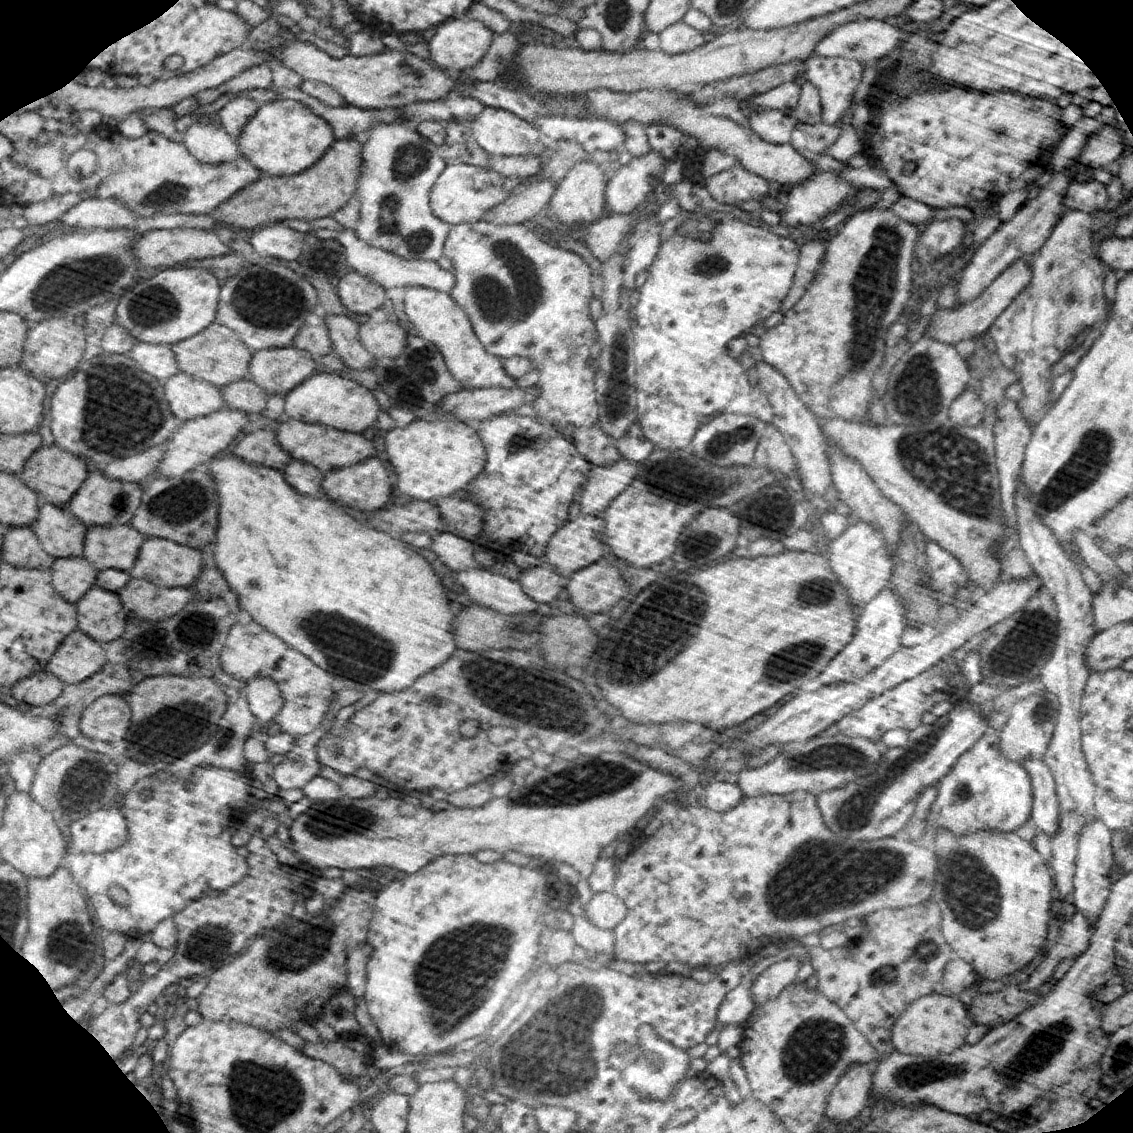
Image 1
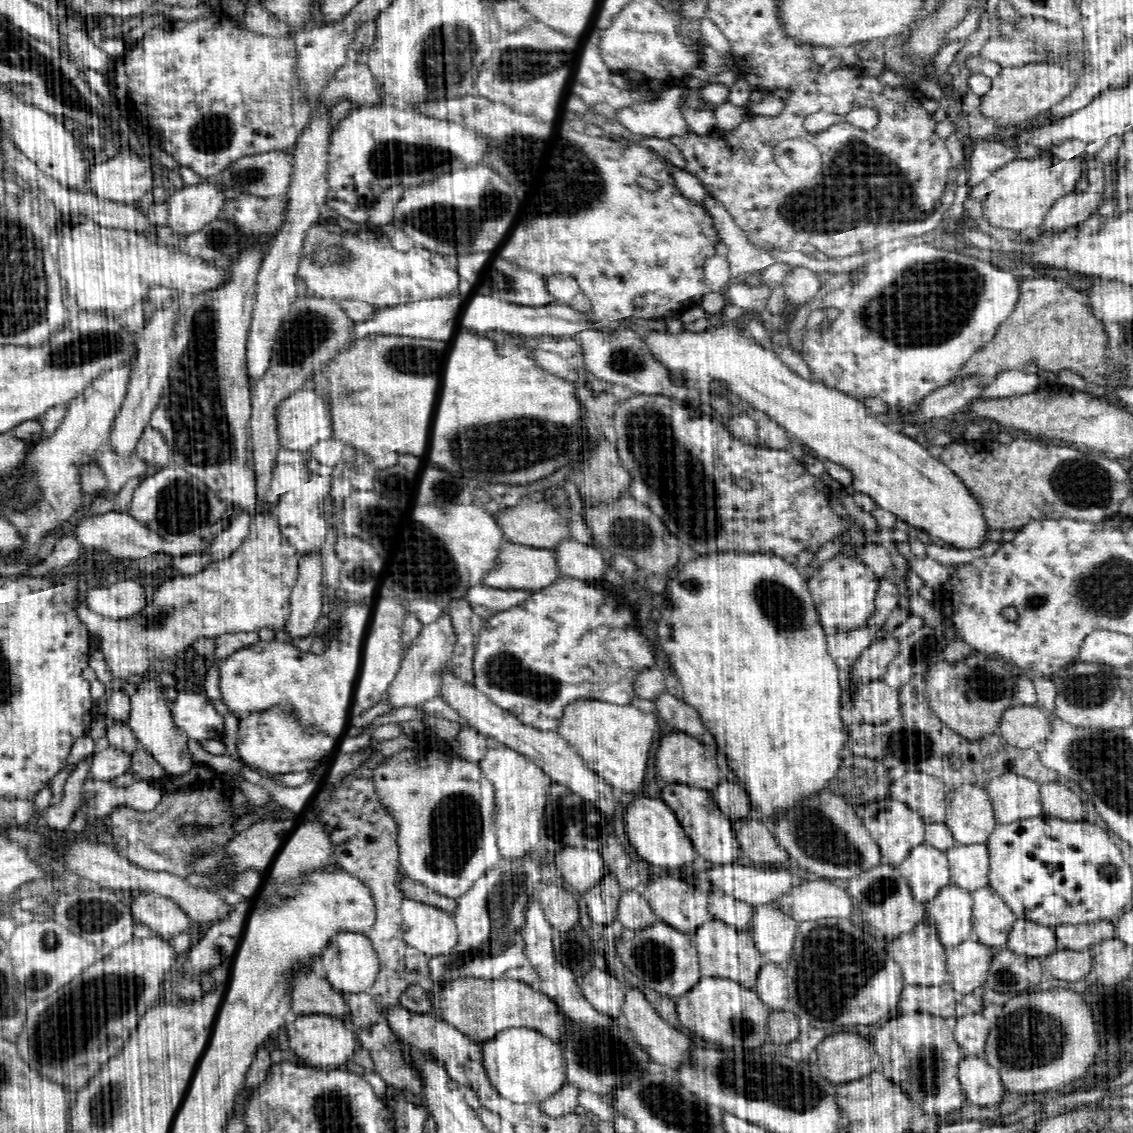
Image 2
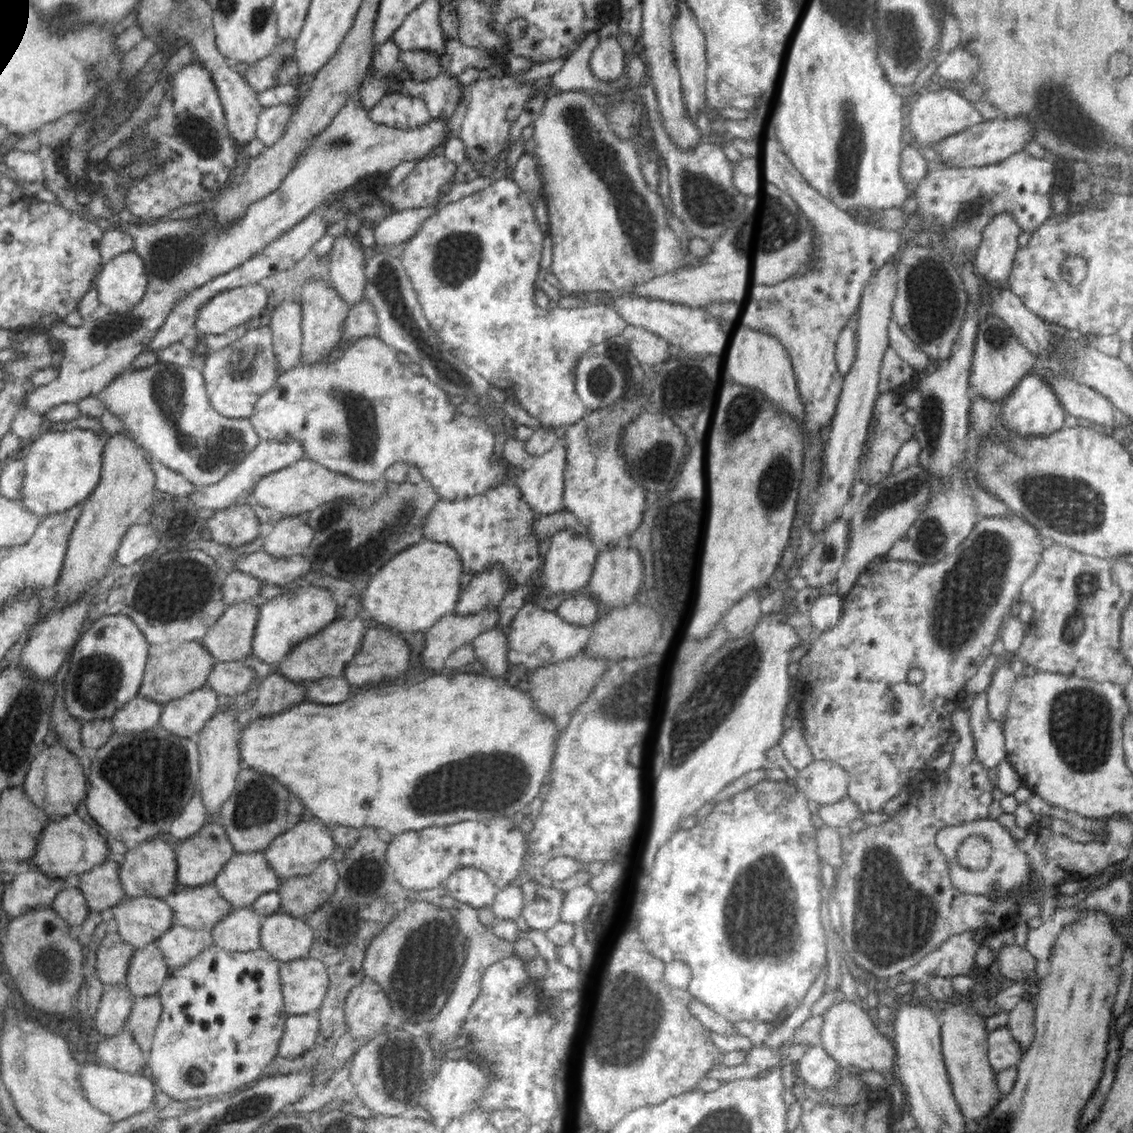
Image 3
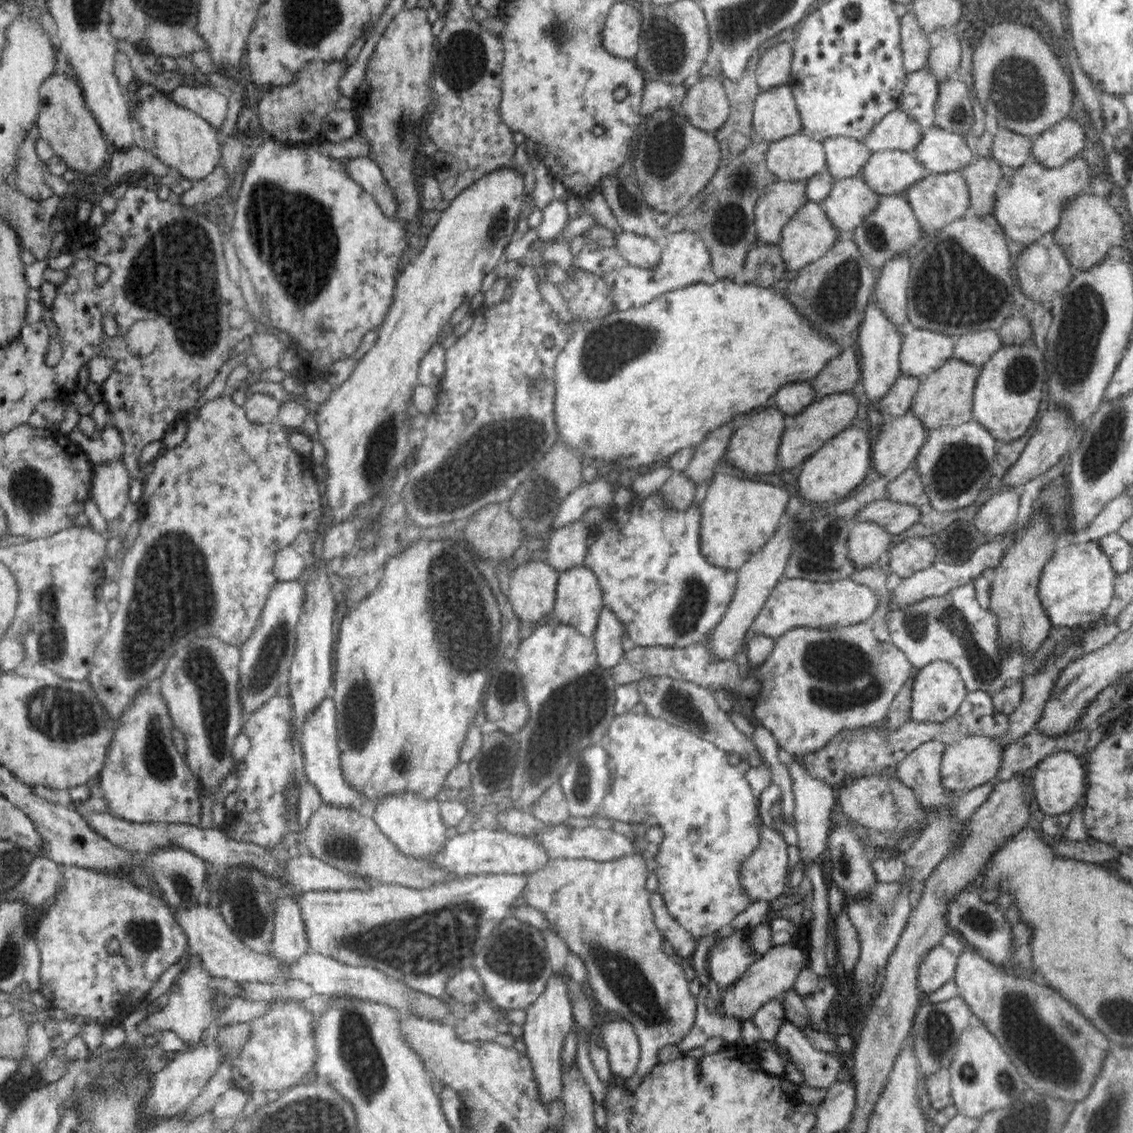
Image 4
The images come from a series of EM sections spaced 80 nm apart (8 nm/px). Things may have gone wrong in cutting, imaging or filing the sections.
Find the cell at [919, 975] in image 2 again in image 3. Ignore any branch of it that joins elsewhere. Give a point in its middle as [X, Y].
[149, 870]

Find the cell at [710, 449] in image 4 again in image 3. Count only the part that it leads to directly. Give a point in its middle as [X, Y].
[451, 632]

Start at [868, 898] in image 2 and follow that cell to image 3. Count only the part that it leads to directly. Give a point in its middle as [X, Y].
[198, 859]

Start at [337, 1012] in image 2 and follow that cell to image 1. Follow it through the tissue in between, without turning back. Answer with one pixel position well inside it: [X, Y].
[541, 68]

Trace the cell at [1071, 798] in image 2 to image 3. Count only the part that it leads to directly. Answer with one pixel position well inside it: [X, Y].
[299, 1035]

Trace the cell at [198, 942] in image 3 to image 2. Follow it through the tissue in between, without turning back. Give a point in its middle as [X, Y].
[992, 921]

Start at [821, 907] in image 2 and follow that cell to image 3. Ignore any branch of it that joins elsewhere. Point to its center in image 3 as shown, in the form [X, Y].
[193, 816]

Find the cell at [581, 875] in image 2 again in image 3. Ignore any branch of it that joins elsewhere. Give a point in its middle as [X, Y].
[289, 537]

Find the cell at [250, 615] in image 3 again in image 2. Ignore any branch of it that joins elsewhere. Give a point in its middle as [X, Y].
[676, 902]

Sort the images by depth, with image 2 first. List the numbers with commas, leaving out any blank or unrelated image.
2, 4, 1, 3

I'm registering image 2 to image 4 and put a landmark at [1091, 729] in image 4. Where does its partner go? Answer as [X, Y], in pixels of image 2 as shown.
[381, 1075]

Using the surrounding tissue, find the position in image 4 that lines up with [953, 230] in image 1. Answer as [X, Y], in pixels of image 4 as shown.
[622, 1076]

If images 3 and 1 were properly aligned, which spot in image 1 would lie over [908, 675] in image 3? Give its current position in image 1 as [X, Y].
[734, 895]

